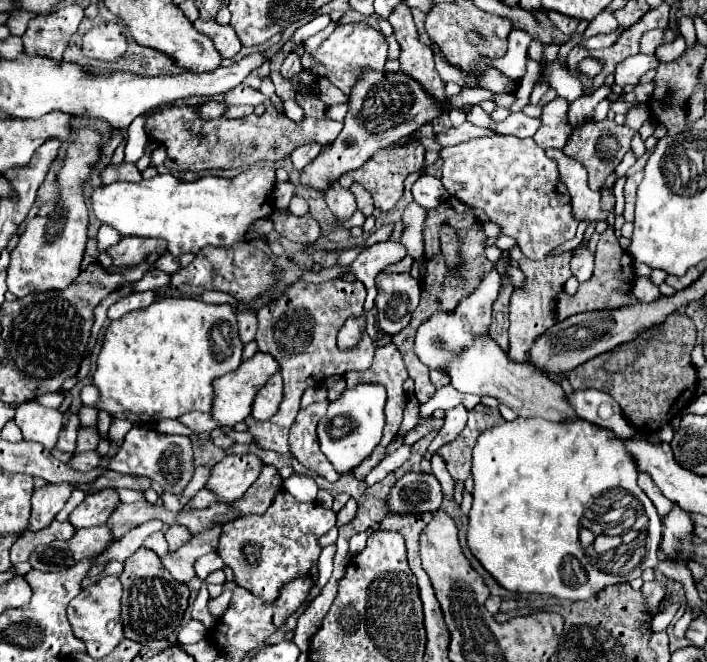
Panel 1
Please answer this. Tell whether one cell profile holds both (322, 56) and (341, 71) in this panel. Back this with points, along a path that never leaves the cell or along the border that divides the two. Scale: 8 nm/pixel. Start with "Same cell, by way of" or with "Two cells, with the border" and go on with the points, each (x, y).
Same cell, by way of (333, 62)

